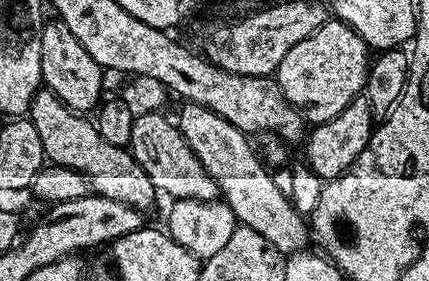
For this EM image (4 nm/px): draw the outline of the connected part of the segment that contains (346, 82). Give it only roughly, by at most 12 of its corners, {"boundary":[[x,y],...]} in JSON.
{"boundary":[[330,17],[275,78],[316,125],[364,92],[370,48]]}

